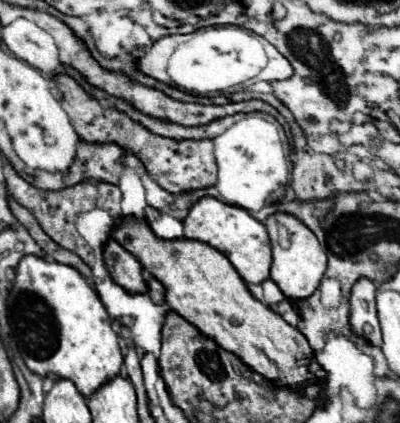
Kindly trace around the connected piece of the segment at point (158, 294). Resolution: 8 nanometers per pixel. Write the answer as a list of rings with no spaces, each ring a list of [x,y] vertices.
[[[155,278],[149,280],[149,296],[155,304],[163,304],[165,302],[165,288],[161,282],[157,282]]]

